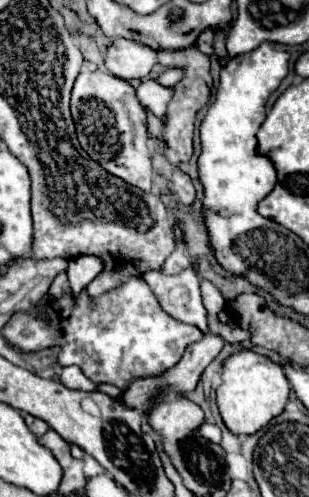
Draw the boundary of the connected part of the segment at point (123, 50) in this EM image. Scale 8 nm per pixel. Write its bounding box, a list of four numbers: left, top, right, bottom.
[106,40,156,80]

